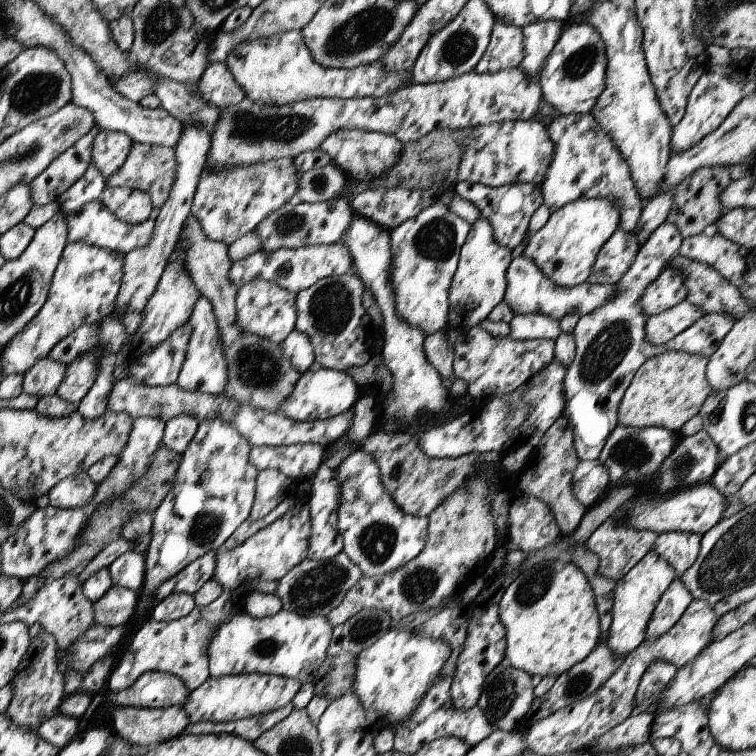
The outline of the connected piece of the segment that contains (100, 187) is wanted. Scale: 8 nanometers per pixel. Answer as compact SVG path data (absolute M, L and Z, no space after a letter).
M91 162L88 170L59 196L57 202L60 209L72 212L88 202L97 202L106 187L104 177Z

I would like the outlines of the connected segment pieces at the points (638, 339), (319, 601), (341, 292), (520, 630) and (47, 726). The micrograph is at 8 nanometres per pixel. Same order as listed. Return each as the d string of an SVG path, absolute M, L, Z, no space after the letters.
M664 222L654 230L647 241L640 246L632 266L616 282L616 296L600 306L598 310L581 316L574 329L575 356L566 368L563 381L565 397L564 413L573 429L575 450L579 461L597 460L606 440L617 426L617 411L633 380L634 374L642 364L654 356L667 351L685 351L708 359L722 344L726 334L737 321L736 316L722 312L704 313L682 337L677 337L654 346L646 342L646 320L650 318L640 308L640 298L646 288L658 278L659 274L676 258L684 238L676 224Z
M341 552L327 560L304 560L292 568L280 581L278 589L274 592L283 605L283 610L299 613L300 615L326 617L334 608L343 602L344 596L358 582L364 574L350 558Z
M332 274L297 294L295 329L307 334L310 338L315 355L314 369L326 368L347 372L350 368L367 364L374 356L374 340L378 329L372 326L372 318L366 314L364 304L362 304L364 290L366 287L356 274Z
M546 560L526 568L506 588L499 603L499 622L506 632L505 658L530 676L560 676L592 654L600 633L596 598L584 572L572 561Z
M57 713L45 720L36 732L42 740L48 741L50 745L62 750L78 733L78 722L73 717Z

